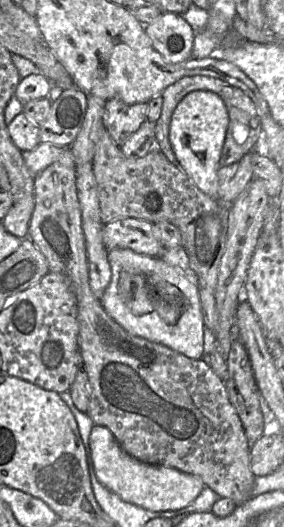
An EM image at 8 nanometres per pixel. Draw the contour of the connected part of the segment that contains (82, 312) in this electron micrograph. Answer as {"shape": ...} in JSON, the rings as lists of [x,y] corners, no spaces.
{"shape":[[[70,147],[64,148],[60,157],[53,164],[34,177],[34,186],[35,208],[29,222],[27,237],[47,259],[49,271],[67,277],[70,288],[75,296],[77,304],[77,321],[79,325],[78,342],[80,358],[88,376],[89,405],[86,412],[87,415],[92,419],[94,424],[108,428],[123,450],[133,458],[146,464],[175,468],[181,472],[198,476],[205,486],[212,489],[219,497],[231,499],[236,504],[244,503],[250,499],[252,497],[252,489],[256,478],[250,468],[250,448],[241,420],[230,402],[225,381],[219,378],[213,369],[202,359],[195,360],[188,358],[162,344],[154,343],[130,334],[106,313],[101,300],[96,298],[93,294],[89,284],[89,266],[85,236],[82,228],[81,206],[77,196],[76,165]]]}

